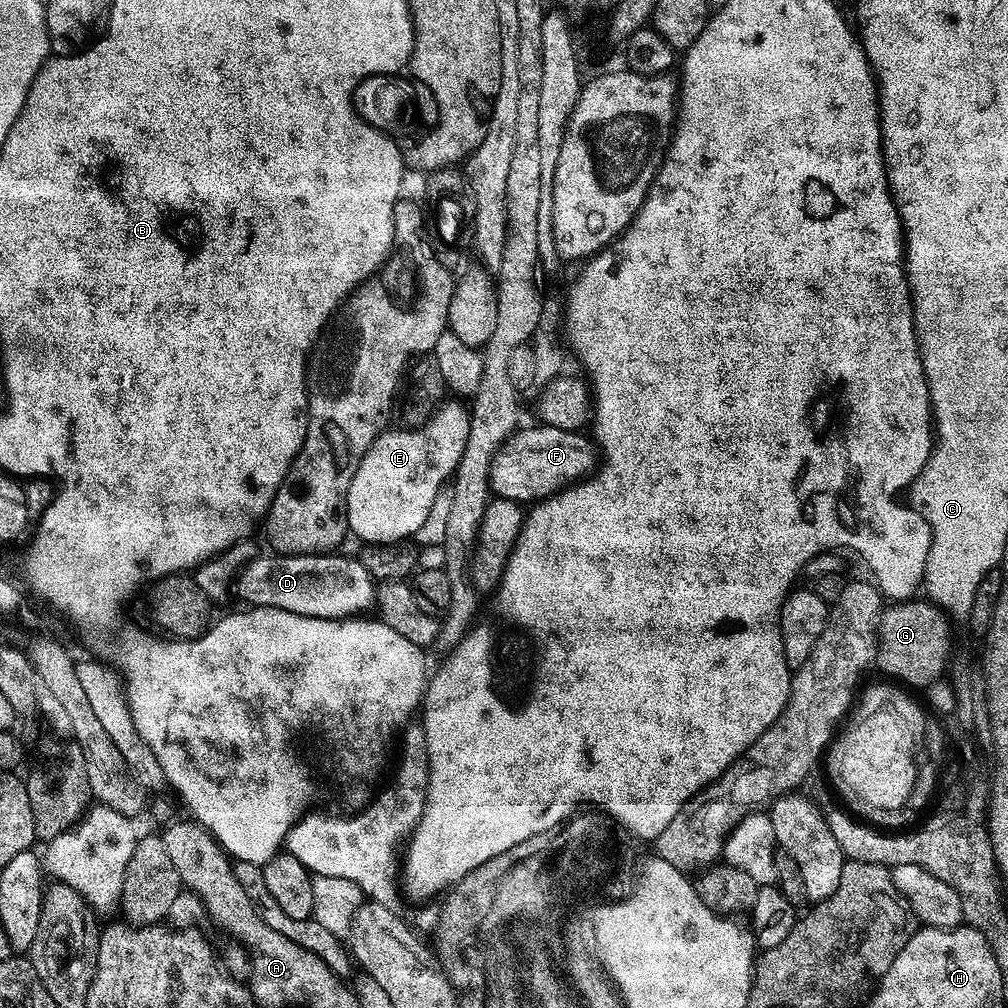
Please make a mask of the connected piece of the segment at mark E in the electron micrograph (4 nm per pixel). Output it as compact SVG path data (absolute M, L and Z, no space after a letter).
M441 403L440 407L428 417L420 428L401 427L400 432L386 430L366 450L358 470L354 474L354 482L350 482L350 490L346 498L348 511L348 527L351 535L357 536L364 544L389 544L395 540L407 541L415 537L416 531L426 519L434 498L440 487L449 483L455 473L458 462L462 458L462 450L466 450L466 434L470 434L470 412L460 404Z

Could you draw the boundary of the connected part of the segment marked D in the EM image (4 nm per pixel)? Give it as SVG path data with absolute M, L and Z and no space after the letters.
M338 552L296 556L262 554L243 567L240 594L262 610L327 620L353 617L373 605L376 584L357 557L340 555Z

